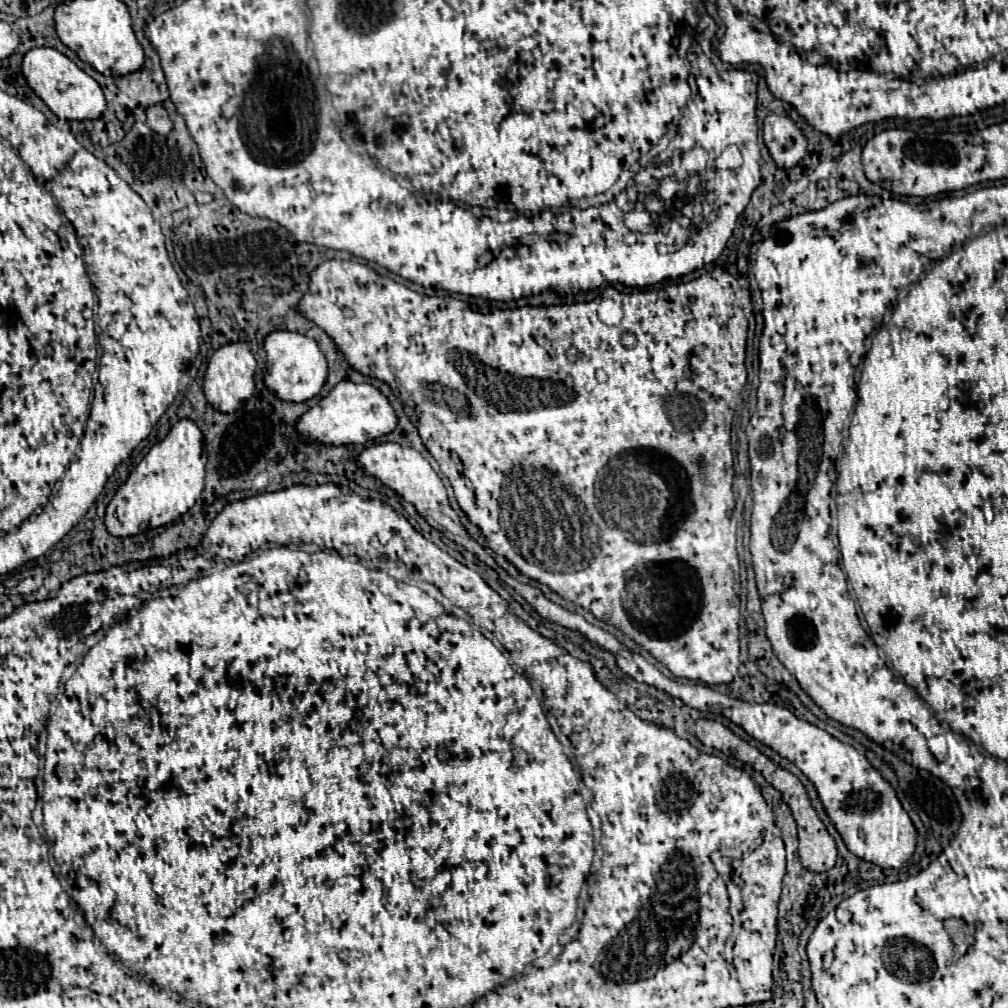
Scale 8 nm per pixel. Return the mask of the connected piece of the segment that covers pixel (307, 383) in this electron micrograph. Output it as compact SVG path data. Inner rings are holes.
M275 330L265 338L263 348L267 354L263 382L281 400L305 402L305 400L315 398L321 392L327 378L327 360L313 338L307 338L299 332Z

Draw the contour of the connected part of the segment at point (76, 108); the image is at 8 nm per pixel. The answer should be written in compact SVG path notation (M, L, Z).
M33 48L23 56L21 70L31 90L51 108L59 120L95 120L105 112L101 86L55 48Z

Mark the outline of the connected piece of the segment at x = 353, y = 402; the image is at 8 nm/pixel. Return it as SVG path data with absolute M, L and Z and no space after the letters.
M339 382L325 398L319 400L297 420L297 432L301 432L305 442L319 442L327 446L343 444L365 444L383 434L389 434L397 424L397 416L387 402L387 398L371 384Z

